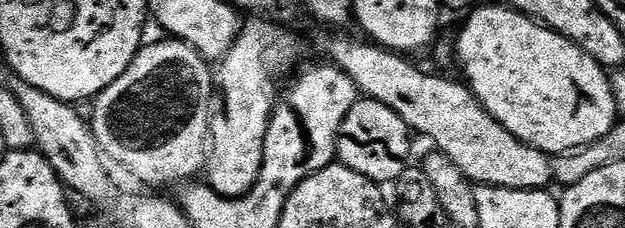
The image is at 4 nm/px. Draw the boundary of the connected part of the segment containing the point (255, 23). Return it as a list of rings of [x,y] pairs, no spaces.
[[[258,16],[244,21],[235,36],[235,43],[230,52],[223,57],[217,66],[217,109],[211,116],[211,132],[209,135],[209,153],[205,167],[206,181],[210,189],[215,190],[220,199],[241,198],[248,194],[259,178],[259,170],[263,167],[263,141],[271,123],[271,115],[275,113],[279,90],[275,85],[290,72],[299,58],[303,46],[297,35],[283,24],[276,24]]]

